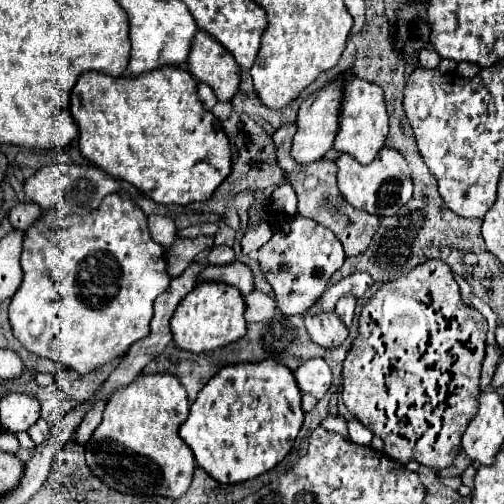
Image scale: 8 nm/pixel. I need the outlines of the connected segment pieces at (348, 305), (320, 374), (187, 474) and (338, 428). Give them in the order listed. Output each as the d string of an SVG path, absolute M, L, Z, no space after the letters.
M351 294L341 296L341 300L335 304L335 312L341 316L341 320L345 322L345 326L351 326L353 310L355 310L355 296L351 296Z
M311 358L295 370L295 380L303 394L311 394L321 400L331 386L331 370L323 358Z
M139 374L137 380L133 380L125 388L117 390L109 398L101 424L95 428L93 436L85 444L87 466L107 486L111 486L123 494L179 498L187 492L193 470L197 466L191 448L179 436L179 426L187 420L187 416L189 416L187 392L173 374Z
M327 416L327 418L321 422L321 426L327 428L327 430L331 430L331 432L339 432L341 436L347 436L347 422L345 422L345 418L341 418L341 416Z

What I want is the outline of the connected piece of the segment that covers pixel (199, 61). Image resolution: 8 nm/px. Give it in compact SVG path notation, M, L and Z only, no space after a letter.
M199 30L195 44L191 46L191 56L187 60L187 70L199 82L211 86L213 94L225 102L239 92L239 64L217 40L207 32Z

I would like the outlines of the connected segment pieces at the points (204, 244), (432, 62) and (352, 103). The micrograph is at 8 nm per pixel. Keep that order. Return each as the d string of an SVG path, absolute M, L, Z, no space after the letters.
M197 236L197 238L177 238L167 252L167 272L169 276L177 278L183 274L183 268L187 268L193 258L201 252L213 246L213 236Z
M423 48L423 50L419 52L419 66L431 70L431 68L437 68L439 62L441 62L441 58L437 56L435 50L427 50L427 48Z
M349 78L345 84L345 96L343 96L343 106L341 106L341 124L339 132L335 136L333 148L345 154L351 154L357 162L369 164L377 152L385 146L389 130L389 120L387 120L387 108L383 100L383 90L367 80L361 78Z

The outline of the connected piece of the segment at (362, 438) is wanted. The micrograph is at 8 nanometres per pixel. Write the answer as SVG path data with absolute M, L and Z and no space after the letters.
M349 418L349 438L357 444L371 444L373 432L367 426L363 426L357 418Z

